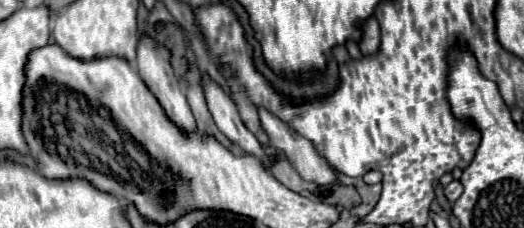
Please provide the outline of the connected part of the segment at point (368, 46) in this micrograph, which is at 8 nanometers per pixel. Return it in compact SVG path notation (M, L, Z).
M369 17L363 25L363 39L359 43L359 49L363 55L373 55L381 47L381 33L379 33L379 23L375 17Z

